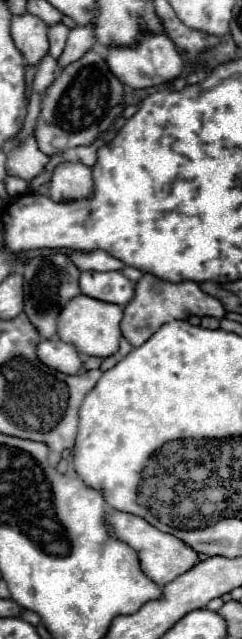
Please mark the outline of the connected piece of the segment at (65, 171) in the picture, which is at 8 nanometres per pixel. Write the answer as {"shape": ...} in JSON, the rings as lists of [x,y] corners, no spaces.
{"shape":[[[63,161],[55,167],[49,181],[49,197],[57,203],[69,203],[75,199],[91,199],[93,179],[91,169],[83,163]]]}

